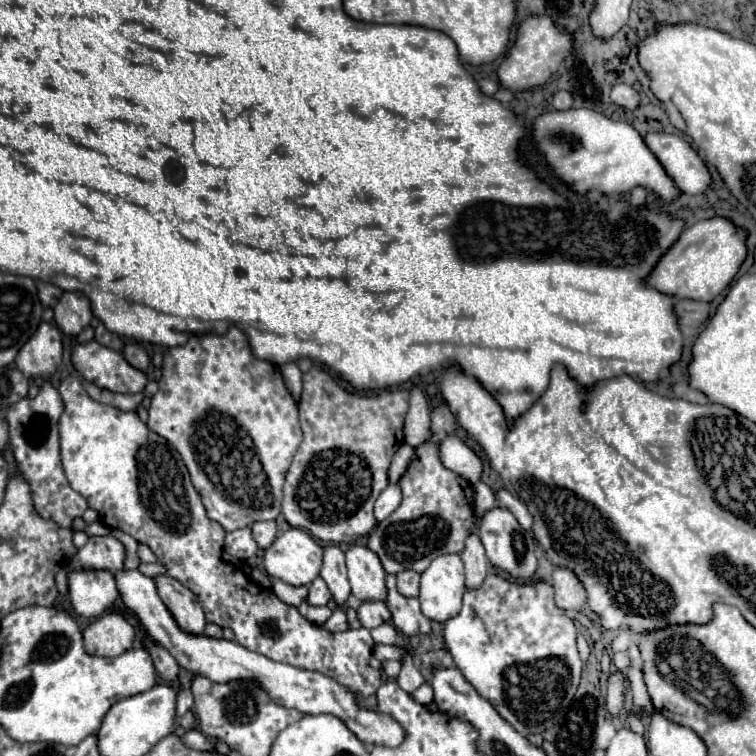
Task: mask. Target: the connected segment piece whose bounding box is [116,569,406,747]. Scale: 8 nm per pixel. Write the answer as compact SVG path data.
M138 569L136 571L116 571L116 585L122 595L122 601L126 603L128 609L132 609L140 623L146 627L150 637L164 645L170 655L178 661L180 667L196 673L196 675L206 675L216 683L228 683L234 679L252 679L264 687L272 699L284 707L298 709L302 713L318 715L318 713L332 713L338 719L346 723L346 727L356 733L356 737L366 743L368 747L372 745L382 745L382 747L398 747L406 739L406 729L392 717L376 709L364 709L358 705L356 693L340 685L336 679L318 673L318 671L308 671L300 667L292 667L288 663L278 663L272 661L260 653L248 651L236 641L226 641L226 639L212 639L208 635L194 635L186 633L180 629L172 613L166 609L162 599L156 593L156 585L150 577L142 575Z

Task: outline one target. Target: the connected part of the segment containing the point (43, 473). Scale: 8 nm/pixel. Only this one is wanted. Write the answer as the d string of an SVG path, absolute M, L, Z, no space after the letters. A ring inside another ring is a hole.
M44 381L36 397L24 397L8 409L8 425L10 425L10 447L14 451L14 459L18 463L20 473L30 483L32 499L36 511L44 519L52 519L62 527L70 527L74 517L80 517L88 503L86 499L76 493L60 463L60 443L58 443L58 421L64 413L64 401L52 381Z

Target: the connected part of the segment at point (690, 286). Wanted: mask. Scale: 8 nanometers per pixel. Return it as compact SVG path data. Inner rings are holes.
M724 217L698 221L696 225L682 231L678 241L660 257L652 273L646 277L646 285L676 299L710 303L728 287L732 277L738 273L742 261L746 259L744 239L746 233L736 229Z

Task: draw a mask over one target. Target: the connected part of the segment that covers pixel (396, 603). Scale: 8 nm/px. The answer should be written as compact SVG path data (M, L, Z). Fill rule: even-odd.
M388 575L386 577L386 599L384 603L388 605L392 613L392 623L398 631L404 635L418 635L418 633L430 633L430 621L424 617L420 611L420 601L416 597L404 597L396 589L396 577Z

